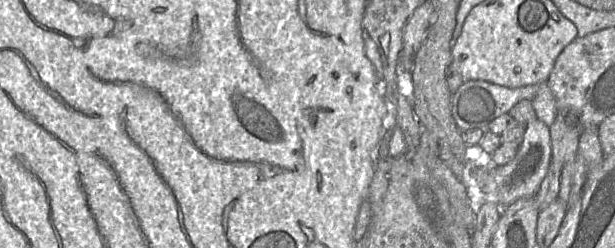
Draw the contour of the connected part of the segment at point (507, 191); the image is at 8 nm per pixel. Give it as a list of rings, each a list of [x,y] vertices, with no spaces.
[[[536,118],[525,125],[523,141],[511,162],[494,168],[482,168],[470,163],[470,170],[472,176],[477,180],[482,195],[504,209],[520,199],[534,197],[537,194],[549,170],[551,158],[549,127]]]

